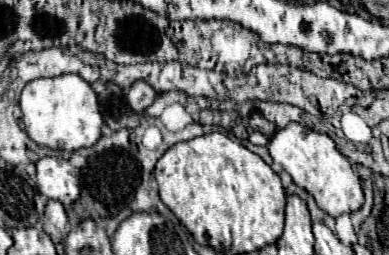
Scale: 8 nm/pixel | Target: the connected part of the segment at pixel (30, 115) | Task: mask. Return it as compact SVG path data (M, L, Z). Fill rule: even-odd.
M62 74L56 78L38 78L24 86L20 96L22 124L30 140L52 150L74 152L96 144L100 128L104 126L98 98L88 82L76 74Z

